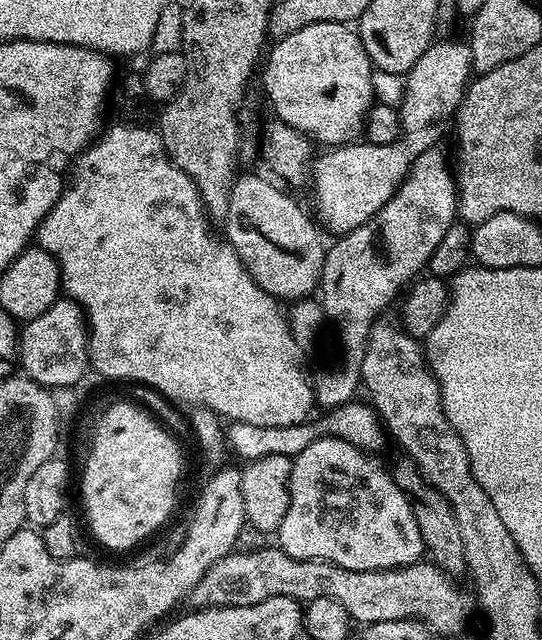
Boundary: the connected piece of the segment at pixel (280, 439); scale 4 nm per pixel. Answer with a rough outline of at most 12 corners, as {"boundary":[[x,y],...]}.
{"boundary":[[354,399],[291,427],[232,422],[226,446],[243,461],[294,458],[321,437],[377,453],[387,431]]}

